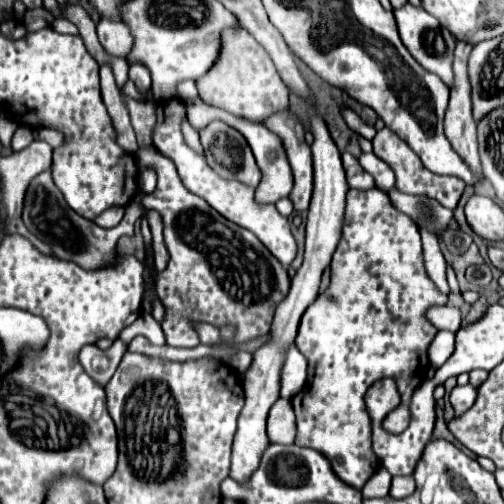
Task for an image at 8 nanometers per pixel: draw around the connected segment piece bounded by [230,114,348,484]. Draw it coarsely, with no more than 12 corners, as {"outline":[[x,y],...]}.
{"outline":[[312,114],[314,192],[304,262],[244,372],[230,478],[246,484],[270,444],[266,416],[304,310],[340,240],[340,152]]}

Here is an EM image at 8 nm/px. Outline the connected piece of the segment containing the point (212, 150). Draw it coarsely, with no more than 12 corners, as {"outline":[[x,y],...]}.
{"outline":[[216,120],[202,128],[206,162],[254,186],[262,172],[244,136]]}

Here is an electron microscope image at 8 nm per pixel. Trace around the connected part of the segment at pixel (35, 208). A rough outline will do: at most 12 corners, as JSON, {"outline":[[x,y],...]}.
{"outline":[[50,170],[30,180],[22,220],[56,258],[86,270],[114,262],[142,206],[110,230],[78,216]]}

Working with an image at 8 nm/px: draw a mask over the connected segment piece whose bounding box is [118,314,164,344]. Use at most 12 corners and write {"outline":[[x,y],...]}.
{"outline":[[150,314],[118,334],[128,344],[138,334],[152,344],[164,344],[162,328]]}

